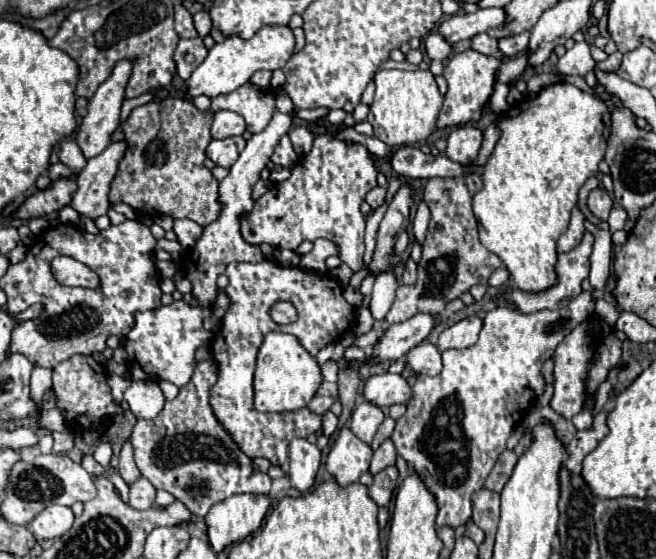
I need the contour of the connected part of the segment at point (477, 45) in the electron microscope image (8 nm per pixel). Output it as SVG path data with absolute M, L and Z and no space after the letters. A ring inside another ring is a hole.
M479 33L471 39L471 49L483 53L483 55L491 55L491 57L497 57L499 61L505 59L505 55L499 51L497 47L497 41L493 37L489 37L487 33Z

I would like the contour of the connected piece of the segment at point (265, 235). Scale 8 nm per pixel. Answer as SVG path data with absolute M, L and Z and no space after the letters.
M317 135L311 151L299 159L291 169L291 177L273 185L263 197L255 201L251 215L241 221L241 235L251 245L269 243L277 249L291 249L309 239L331 239L339 245L341 257L351 259L353 271L363 267L363 233L365 217L359 205L365 201L367 191L377 187L377 165L371 153L361 143L345 143L331 135Z

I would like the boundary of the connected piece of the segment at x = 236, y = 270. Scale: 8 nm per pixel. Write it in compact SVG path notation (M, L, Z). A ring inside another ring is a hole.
M265 259L261 263L229 263L225 275L229 277L229 285L223 289L223 293L229 297L229 309L223 317L223 327L217 331L217 335L213 337L213 359L219 365L219 379L217 383L211 387L211 407L215 417L223 423L223 427L231 433L231 437L237 441L237 445L243 449L243 453L251 459L255 457L267 457L273 465L285 467L287 459L289 459L289 443L295 437L307 437L313 435L321 429L323 423L323 415L313 413L309 407L303 407L299 411L289 411L289 413L259 413L253 407L253 373L255 373L255 359L257 359L257 351L263 343L263 337L269 331L283 331L283 333L291 333L297 335L301 345L311 353L317 355L319 349L323 349L329 343L335 343L339 339L343 339L343 335L347 335L351 331L351 325L355 321L355 307L349 305L343 295L341 295L341 285L335 277L331 277L329 273L321 275L321 273L313 273L313 271L303 271L301 267L281 267L277 263L273 263L271 259ZM275 301L291 301L297 307L297 321L289 323L287 327L271 327L271 317L269 317L269 307Z

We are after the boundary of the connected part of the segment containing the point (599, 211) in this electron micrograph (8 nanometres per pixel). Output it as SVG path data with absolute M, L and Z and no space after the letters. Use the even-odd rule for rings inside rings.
M597 187L597 189L593 189L593 191L589 193L587 205L589 205L589 209L591 209L591 213L593 213L595 217L607 219L609 213L611 213L611 209L613 209L613 199L609 197L609 193L607 193L605 189Z

